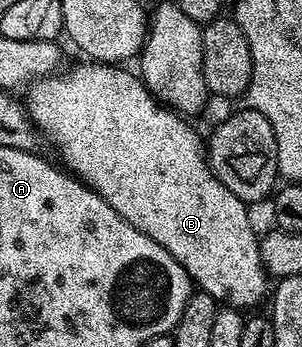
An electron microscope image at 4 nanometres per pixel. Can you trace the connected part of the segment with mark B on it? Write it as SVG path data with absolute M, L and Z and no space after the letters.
M81 62L85 63L70 71L46 75L28 88L27 110L37 130L57 146L60 162L76 178L106 199L119 217L163 245L200 290L226 307L255 306L265 295L267 280L267 272L261 264L259 235L253 232L250 208L214 175L203 139L185 124L188 122L178 112L154 99L134 72L133 76L121 65Z

